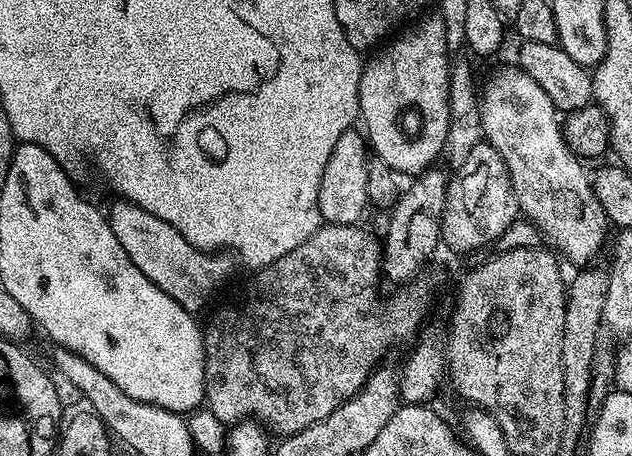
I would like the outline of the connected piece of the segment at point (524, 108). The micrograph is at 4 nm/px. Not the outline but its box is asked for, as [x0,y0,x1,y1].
[479,65,611,265]

